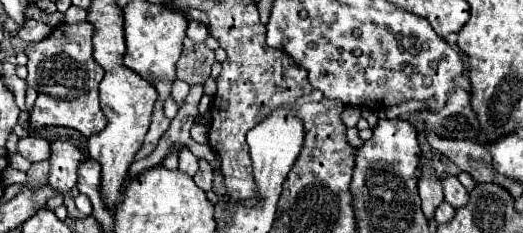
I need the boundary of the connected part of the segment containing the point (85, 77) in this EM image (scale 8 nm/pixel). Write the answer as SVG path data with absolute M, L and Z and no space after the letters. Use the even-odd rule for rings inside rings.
M87 21L83 23L61 23L49 37L25 47L29 57L27 85L37 91L37 101L29 115L31 129L37 127L69 127L85 137L91 137L105 129L107 119L99 105L99 83L103 69L93 59L93 29Z

